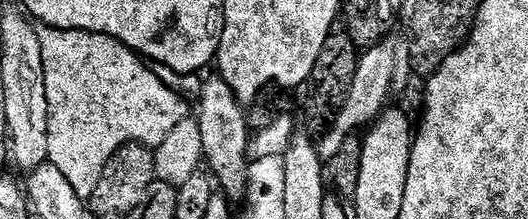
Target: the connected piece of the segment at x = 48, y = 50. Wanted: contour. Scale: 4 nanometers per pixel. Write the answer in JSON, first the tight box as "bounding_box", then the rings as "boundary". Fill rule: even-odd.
{"bounding_box":[39,26,203,201],"boundary":[[[45,26],[39,28],[39,33],[48,102],[48,158],[51,166],[56,166],[57,173],[64,178],[61,180],[72,187],[78,197],[87,201],[98,186],[102,169],[106,169],[110,157],[114,157],[122,145],[144,143],[155,149],[168,136],[170,129],[174,129],[174,125],[189,118],[187,105],[180,100],[179,93],[170,88],[178,88],[194,99],[202,92],[203,78],[196,73],[180,75],[169,66],[158,65],[155,70],[162,79],[160,80],[141,56],[109,35],[95,35],[89,31],[63,31],[57,27]]]}

